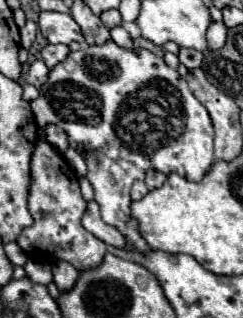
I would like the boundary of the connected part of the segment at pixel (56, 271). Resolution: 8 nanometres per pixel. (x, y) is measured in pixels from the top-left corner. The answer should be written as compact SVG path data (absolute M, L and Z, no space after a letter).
M55 262L53 264L53 282L57 284L59 292L65 292L69 288L73 288L73 282L77 280L79 270L75 266L71 266L69 262Z

